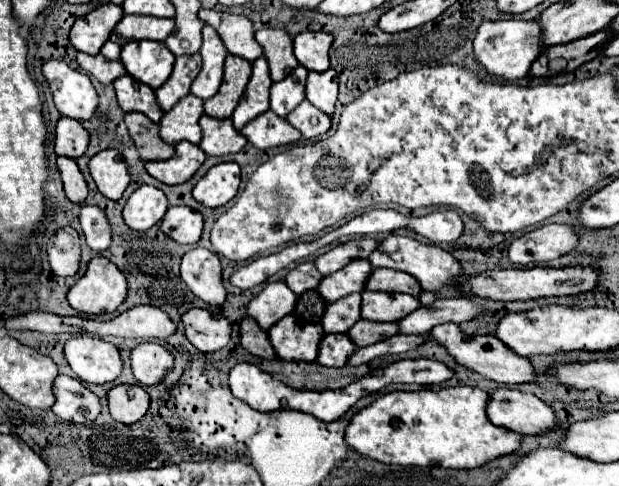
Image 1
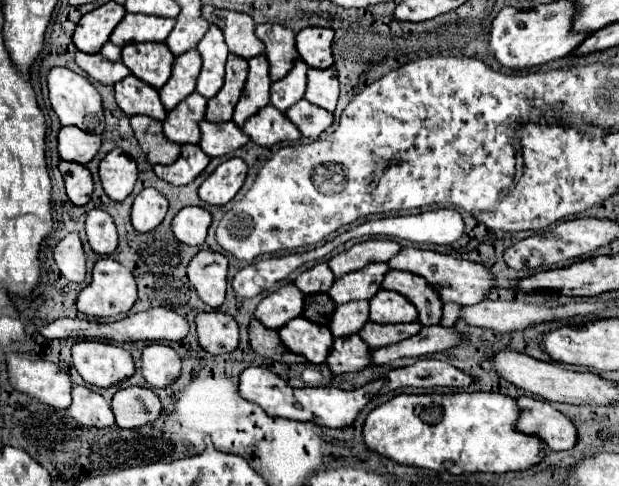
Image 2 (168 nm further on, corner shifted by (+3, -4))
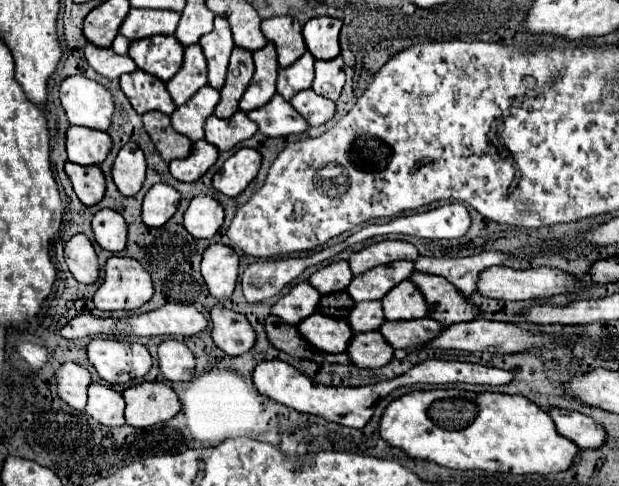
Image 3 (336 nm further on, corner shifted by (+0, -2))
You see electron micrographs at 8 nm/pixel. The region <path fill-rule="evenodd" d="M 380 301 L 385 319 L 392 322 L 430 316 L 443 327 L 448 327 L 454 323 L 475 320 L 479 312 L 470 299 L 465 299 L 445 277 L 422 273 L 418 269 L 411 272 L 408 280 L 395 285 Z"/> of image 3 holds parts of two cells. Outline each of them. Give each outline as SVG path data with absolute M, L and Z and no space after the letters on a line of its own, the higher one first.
M414 269L408 281L413 282L423 295L428 306L428 316L438 321L443 327L476 319L478 309L470 299L465 299L445 277L422 273Z
M408 280L395 285L380 301L387 321L422 319L428 316L428 306L423 295Z

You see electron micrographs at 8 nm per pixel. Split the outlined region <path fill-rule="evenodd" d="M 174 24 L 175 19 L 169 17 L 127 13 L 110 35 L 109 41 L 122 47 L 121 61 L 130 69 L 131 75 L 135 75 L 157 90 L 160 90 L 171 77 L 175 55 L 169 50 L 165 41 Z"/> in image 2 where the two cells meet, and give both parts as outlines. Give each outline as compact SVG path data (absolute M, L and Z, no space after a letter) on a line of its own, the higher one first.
M127 13L112 30L109 41L120 47L129 43L165 42L174 24L175 19L169 17Z
M166 42L129 43L122 46L121 61L141 81L160 90L171 77L175 55Z

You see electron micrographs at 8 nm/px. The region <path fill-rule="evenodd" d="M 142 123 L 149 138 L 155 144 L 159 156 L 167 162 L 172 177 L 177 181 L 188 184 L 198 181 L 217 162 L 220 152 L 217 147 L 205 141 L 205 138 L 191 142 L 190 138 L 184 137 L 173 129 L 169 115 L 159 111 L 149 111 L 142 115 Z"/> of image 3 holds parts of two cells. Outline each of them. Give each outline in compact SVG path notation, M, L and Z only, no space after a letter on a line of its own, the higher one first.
M149 111L142 115L142 123L161 159L167 164L177 159L185 159L190 153L192 142L171 126L170 116L159 111Z
M201 139L192 142L190 153L185 159L177 159L168 163L174 179L191 184L201 179L202 175L217 162L219 150L208 141Z

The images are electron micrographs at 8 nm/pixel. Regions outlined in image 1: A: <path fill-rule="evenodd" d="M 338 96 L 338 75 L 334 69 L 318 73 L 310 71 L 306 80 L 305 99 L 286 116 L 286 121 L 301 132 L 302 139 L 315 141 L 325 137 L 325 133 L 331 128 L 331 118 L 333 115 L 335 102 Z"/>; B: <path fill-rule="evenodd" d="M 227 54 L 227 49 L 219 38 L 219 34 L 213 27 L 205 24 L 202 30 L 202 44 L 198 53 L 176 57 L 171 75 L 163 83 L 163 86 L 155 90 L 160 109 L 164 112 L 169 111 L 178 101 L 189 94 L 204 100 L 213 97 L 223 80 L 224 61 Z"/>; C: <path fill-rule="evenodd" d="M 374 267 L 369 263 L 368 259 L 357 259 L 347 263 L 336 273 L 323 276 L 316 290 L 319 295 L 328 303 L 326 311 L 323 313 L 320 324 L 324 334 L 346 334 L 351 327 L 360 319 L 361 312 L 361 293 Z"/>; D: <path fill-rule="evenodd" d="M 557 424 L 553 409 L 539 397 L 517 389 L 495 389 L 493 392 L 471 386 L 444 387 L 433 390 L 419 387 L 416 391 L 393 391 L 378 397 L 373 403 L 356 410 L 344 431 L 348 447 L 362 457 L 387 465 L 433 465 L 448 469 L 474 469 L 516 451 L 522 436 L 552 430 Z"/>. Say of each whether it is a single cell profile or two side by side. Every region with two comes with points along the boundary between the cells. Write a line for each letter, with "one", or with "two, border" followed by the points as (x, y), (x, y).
A: two, border (305, 98), (317, 107), (329, 116)
B: two, border (198, 51), (201, 58), (201, 66), (200, 71), (189, 87), (190, 93)
C: two, border (360, 294), (356, 291), (351, 292), (328, 304)
D: two, border (490, 392), (485, 404), (486, 416), (495, 425), (513, 430), (521, 436)

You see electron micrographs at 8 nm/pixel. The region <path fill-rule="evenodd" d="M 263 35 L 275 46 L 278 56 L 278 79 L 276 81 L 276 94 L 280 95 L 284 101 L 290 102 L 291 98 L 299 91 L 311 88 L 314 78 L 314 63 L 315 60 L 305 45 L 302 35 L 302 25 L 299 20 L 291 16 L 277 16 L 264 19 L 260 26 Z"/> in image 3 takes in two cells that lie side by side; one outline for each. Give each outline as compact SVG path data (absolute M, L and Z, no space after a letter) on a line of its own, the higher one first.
M277 16L264 19L260 26L263 35L275 46L279 68L294 65L303 54L308 52L303 40L302 25L291 16Z
M306 52L295 61L294 65L289 65L286 69L279 68L276 94L284 101L290 102L299 91L311 88L315 60L311 53Z

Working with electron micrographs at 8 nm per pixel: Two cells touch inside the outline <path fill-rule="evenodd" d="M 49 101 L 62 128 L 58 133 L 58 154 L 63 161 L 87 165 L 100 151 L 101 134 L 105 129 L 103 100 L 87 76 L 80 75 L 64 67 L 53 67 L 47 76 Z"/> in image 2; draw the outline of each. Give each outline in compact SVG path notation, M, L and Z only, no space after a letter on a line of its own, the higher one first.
M53 67L47 76L49 101L62 126L74 126L86 133L101 135L105 129L103 100L87 76L64 67Z
M62 126L58 133L58 154L63 161L87 165L100 151L101 135L86 133L74 126Z

